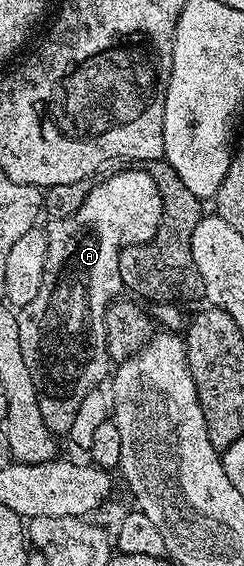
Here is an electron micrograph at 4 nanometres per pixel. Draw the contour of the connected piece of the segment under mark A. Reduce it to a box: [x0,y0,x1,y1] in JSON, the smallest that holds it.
[17,169,163,436]

